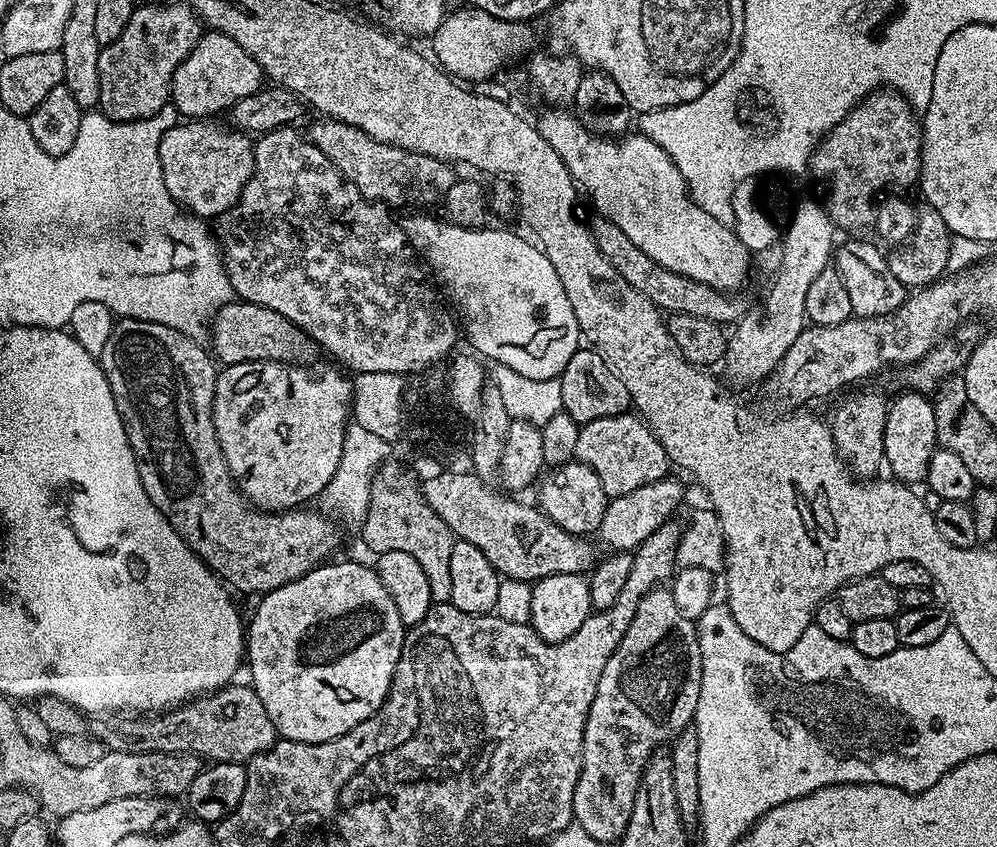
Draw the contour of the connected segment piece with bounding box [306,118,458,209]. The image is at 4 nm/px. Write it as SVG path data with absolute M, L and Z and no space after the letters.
M327 118L321 119L319 122L321 124L314 125L310 130L307 129L308 139L314 146L318 146L318 150L322 150L322 154L326 154L326 158L330 158L330 162L334 162L334 166L349 182L358 186L358 190L367 200L377 201L385 206L391 206L393 209L404 208L407 204L432 204L435 200L437 203L446 194L446 190L450 190L450 186L458 179L457 173L452 173L455 172L453 165L445 161L435 160L426 154L407 152L392 144L379 144L374 138L370 138L370 134L357 128L351 128L349 124L342 124Z

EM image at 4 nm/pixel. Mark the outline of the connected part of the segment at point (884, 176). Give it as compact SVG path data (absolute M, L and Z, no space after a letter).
M881 88L869 92L834 130L821 138L812 151L810 172L820 180L828 176L826 209L837 229L845 228L848 234L859 233L856 232L859 228L867 224L869 227L875 221L874 205L881 195L880 188L887 184L917 183L921 135L921 121L907 100L893 89Z

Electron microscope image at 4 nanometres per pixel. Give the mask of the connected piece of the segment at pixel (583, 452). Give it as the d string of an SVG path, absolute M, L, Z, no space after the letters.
M636 414L598 418L589 424L581 424L575 459L598 474L609 498L658 482L670 472L670 461L662 442L658 442L656 435Z

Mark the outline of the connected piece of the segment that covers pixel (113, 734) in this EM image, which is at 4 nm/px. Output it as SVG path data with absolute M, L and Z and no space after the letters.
M231 684L211 692L207 696L195 697L180 705L177 709L171 709L163 714L149 718L132 718L130 722L110 726L105 719L97 719L92 726L93 735L109 751L128 753L182 753L184 755L199 756L200 759L220 763L222 761L234 761L236 763L247 763L259 752L266 752L278 739L276 727L273 720L266 713L261 699L251 688L251 685Z

